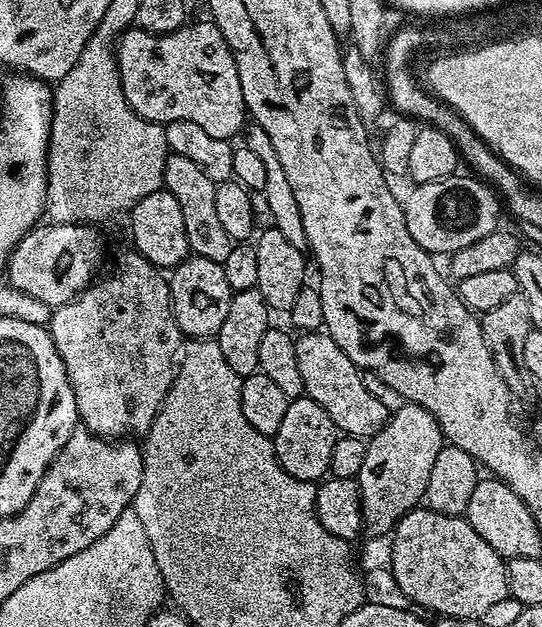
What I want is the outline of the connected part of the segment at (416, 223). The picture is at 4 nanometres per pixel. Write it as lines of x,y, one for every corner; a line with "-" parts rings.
463,174
412,186
407,199
405,195
402,200
405,225
413,241
432,256
450,256
457,249
465,249
465,245
473,245
473,241
481,241
481,237
489,237
489,233
500,226
501,200
498,194
474,174

